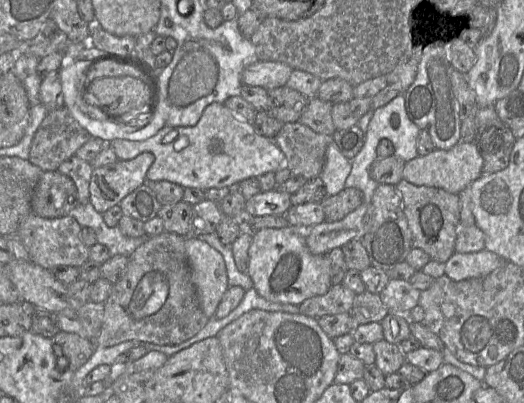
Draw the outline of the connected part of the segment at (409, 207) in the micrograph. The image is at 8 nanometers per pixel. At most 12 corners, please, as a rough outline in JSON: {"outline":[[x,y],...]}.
{"outline":[[395,185],[412,245],[446,263],[460,225],[458,194]]}

